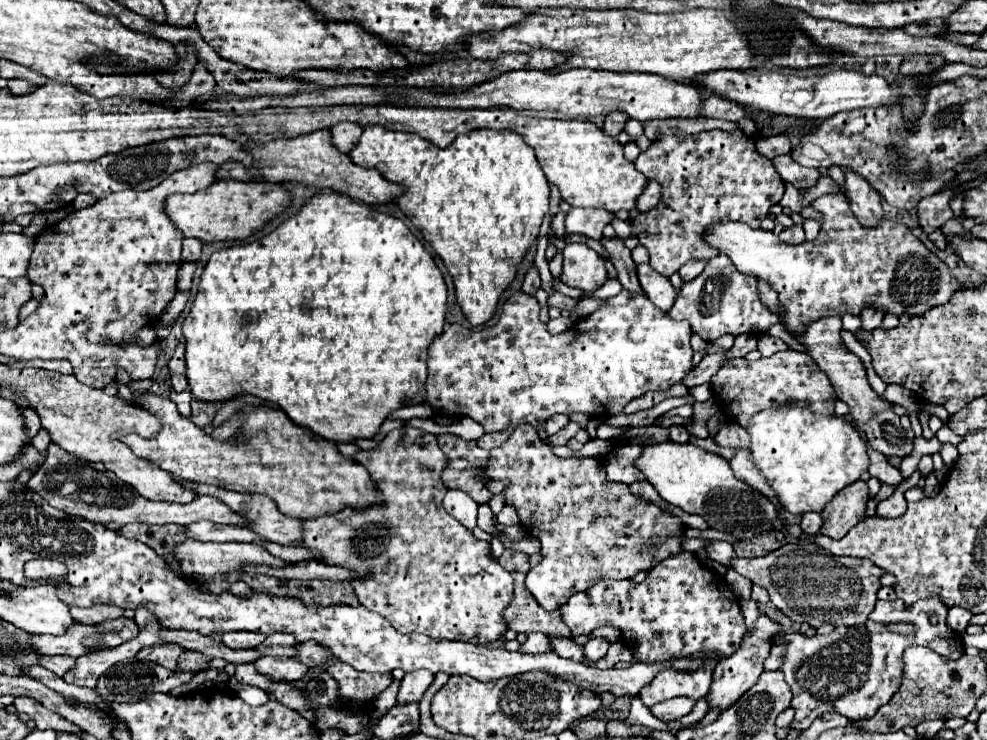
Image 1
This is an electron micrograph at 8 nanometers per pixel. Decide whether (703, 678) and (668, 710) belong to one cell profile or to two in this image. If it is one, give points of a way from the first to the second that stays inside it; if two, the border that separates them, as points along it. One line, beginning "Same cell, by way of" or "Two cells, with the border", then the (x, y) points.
Two cells, with the border (651, 709), (656, 704), (664, 702), (664, 700), (671, 700), (677, 697), (688, 697), (693, 698), (697, 701)

